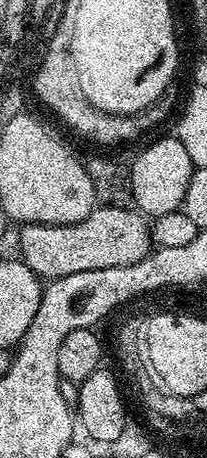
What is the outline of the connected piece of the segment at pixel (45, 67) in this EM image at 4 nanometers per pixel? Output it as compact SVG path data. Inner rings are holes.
M53 45L49 50L44 50L31 85L32 83L38 99L45 101L46 107L53 109L54 115L59 120L66 121L83 140L90 141L93 145L121 145L124 141L133 141L136 137L143 136L148 129L155 128L160 121L167 120L169 116L172 118L179 105L179 97L177 101L173 91L166 91L159 99L155 99L155 103L151 103L138 113L132 115L105 113L99 107L92 105L81 94L81 87L77 84L75 66L66 46L64 49L61 45Z

